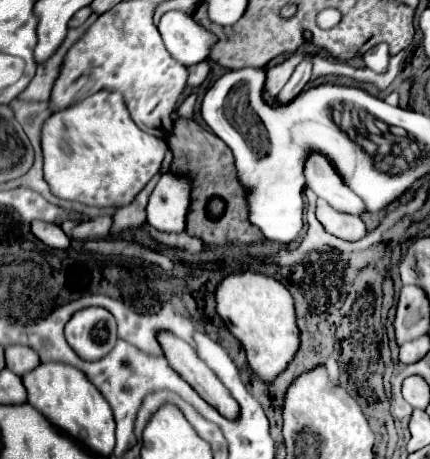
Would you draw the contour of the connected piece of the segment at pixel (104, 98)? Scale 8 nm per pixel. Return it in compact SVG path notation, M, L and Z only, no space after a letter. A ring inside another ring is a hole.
M99 91L85 101L79 101L77 105L71 105L65 111L53 113L41 131L41 149L43 149L43 173L45 181L49 183L51 191L69 201L79 201L93 207L125 207L133 197L143 189L143 185L159 171L165 153L167 143L151 133L143 133L133 119L129 117L129 111L125 109L125 103L121 101L121 95Z

